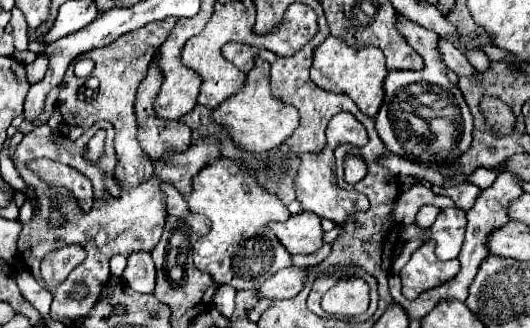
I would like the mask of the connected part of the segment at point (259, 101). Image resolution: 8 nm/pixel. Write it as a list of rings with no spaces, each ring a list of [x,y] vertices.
[[[260,56],[254,58],[254,62],[256,62],[256,66],[254,66],[254,70],[250,70],[246,74],[244,88],[240,92],[236,92],[236,96],[224,100],[224,104],[220,104],[220,108],[214,108],[210,118],[230,134],[232,142],[236,146],[240,146],[240,150],[260,154],[260,152],[280,146],[300,124],[300,114],[296,114],[296,108],[290,108],[272,96],[270,64],[266,60],[262,60]]]

